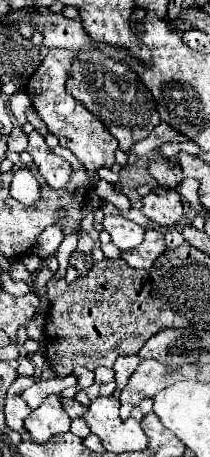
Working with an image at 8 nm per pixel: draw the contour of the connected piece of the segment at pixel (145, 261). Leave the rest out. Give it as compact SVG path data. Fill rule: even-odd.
M148 229L144 235L144 241L132 249L132 251L122 251L121 258L126 259L132 267L138 269L150 269L152 263L156 261L156 257L166 249L164 245L164 237L160 231L156 229Z

